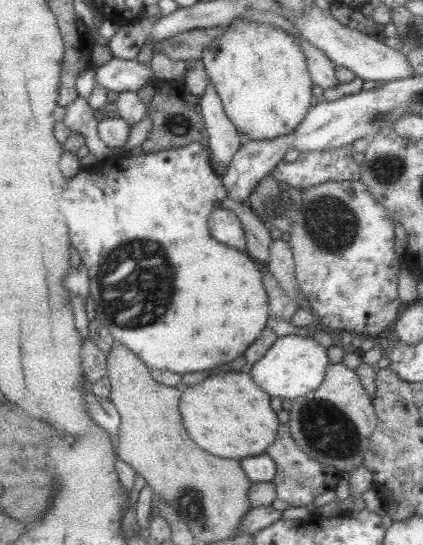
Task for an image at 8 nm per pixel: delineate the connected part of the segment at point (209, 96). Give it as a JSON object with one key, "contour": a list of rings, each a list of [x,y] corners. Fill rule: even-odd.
{"contour":[[[209,76],[208,79],[206,90],[201,96],[201,113],[209,138],[214,170],[220,178],[223,178],[229,163],[242,145],[242,136],[225,113],[220,95]]]}

